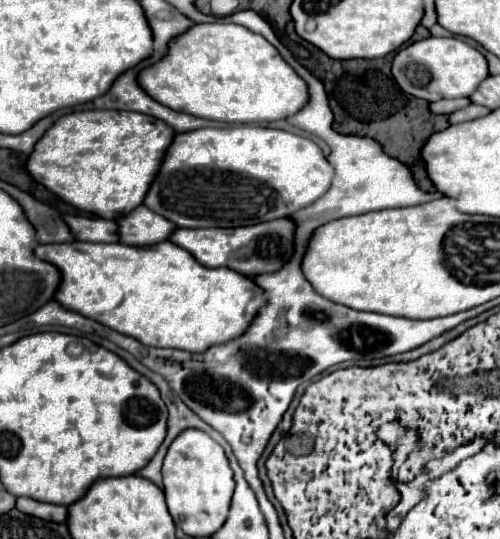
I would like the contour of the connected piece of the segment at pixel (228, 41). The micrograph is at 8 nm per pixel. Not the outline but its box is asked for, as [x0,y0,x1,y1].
[138,22,308,124]

